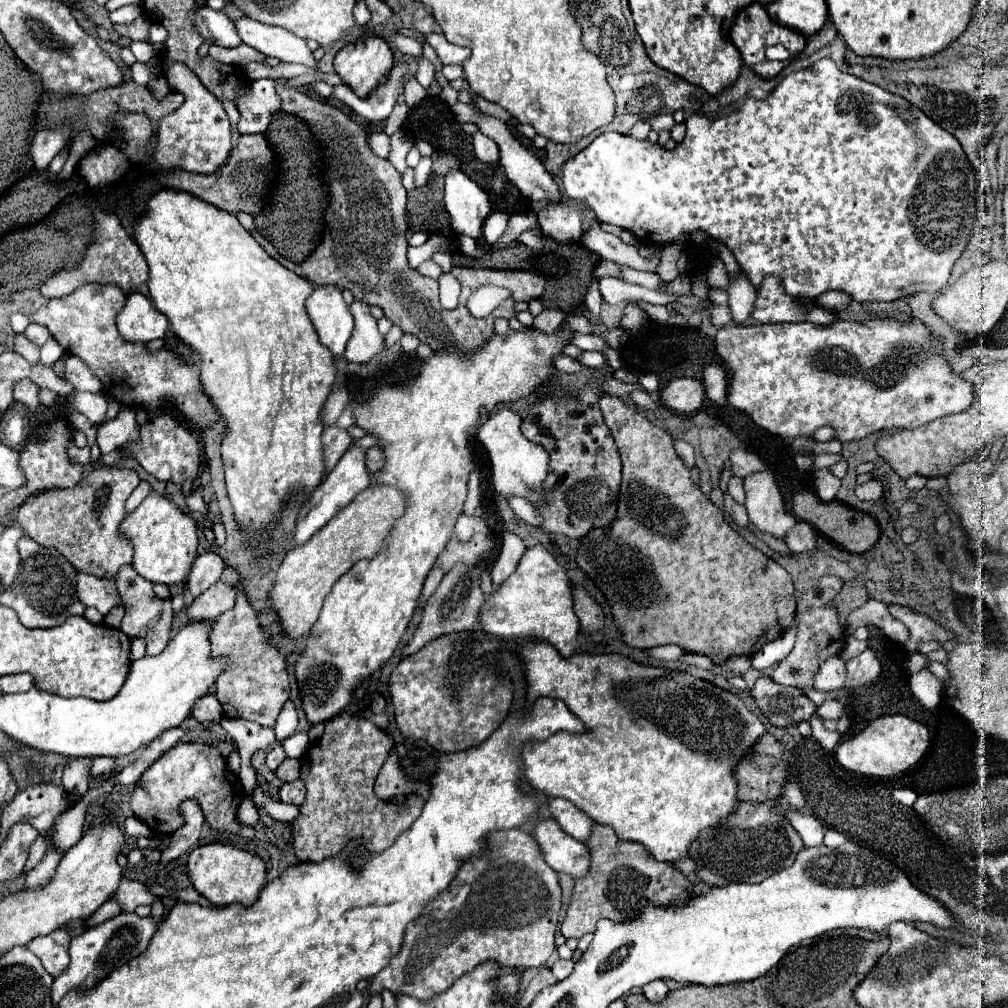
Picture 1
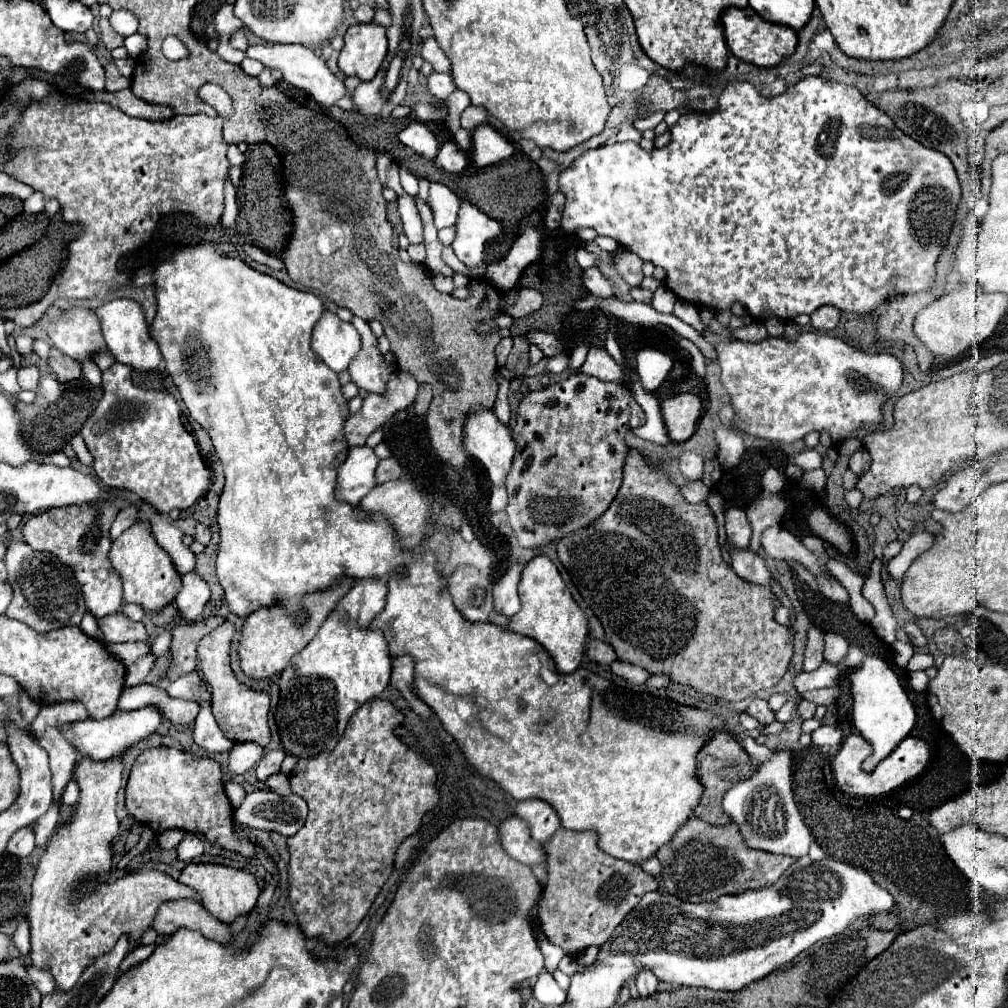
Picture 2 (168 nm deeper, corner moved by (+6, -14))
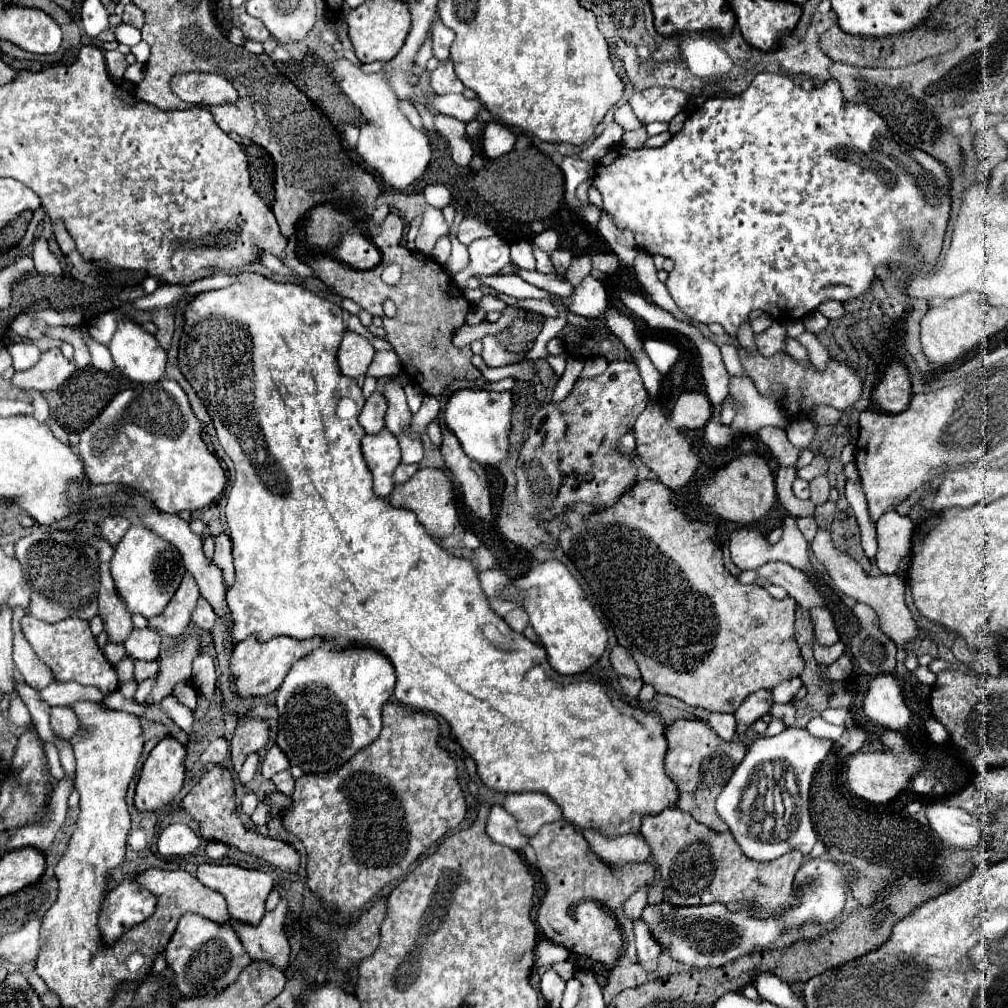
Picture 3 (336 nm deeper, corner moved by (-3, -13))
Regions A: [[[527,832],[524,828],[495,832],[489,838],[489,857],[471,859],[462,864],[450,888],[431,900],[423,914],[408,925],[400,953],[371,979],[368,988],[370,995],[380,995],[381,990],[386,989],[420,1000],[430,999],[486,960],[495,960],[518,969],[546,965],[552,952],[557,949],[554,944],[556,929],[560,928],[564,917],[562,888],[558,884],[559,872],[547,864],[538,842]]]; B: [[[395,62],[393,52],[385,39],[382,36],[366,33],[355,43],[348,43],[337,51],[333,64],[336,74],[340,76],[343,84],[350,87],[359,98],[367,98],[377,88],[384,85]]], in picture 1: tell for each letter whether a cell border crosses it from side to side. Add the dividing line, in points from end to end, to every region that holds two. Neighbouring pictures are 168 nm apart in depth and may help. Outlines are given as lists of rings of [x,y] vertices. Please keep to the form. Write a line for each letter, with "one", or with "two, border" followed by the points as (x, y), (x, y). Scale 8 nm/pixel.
A: one
B: one

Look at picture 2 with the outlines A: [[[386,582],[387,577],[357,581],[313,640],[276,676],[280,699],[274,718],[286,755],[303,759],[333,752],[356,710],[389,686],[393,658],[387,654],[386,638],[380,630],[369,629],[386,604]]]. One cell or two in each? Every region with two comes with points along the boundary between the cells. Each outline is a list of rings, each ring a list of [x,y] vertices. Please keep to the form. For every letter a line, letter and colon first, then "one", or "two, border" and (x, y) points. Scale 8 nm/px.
A: one

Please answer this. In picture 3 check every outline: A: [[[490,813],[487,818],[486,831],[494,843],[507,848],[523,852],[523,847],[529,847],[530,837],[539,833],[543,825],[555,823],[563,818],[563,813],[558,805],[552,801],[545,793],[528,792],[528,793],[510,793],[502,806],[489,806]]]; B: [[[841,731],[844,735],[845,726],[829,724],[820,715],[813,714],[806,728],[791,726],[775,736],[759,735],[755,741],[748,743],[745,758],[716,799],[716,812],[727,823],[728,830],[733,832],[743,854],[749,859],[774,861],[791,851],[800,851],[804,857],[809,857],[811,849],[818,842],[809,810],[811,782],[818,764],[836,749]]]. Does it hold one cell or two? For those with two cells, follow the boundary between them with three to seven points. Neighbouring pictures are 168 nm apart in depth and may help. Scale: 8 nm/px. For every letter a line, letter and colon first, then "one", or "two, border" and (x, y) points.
A: two, border (502, 805), (514, 817), (518, 830), (529, 837)
B: two, border (805, 729), (815, 736), (827, 737), (836, 743)

